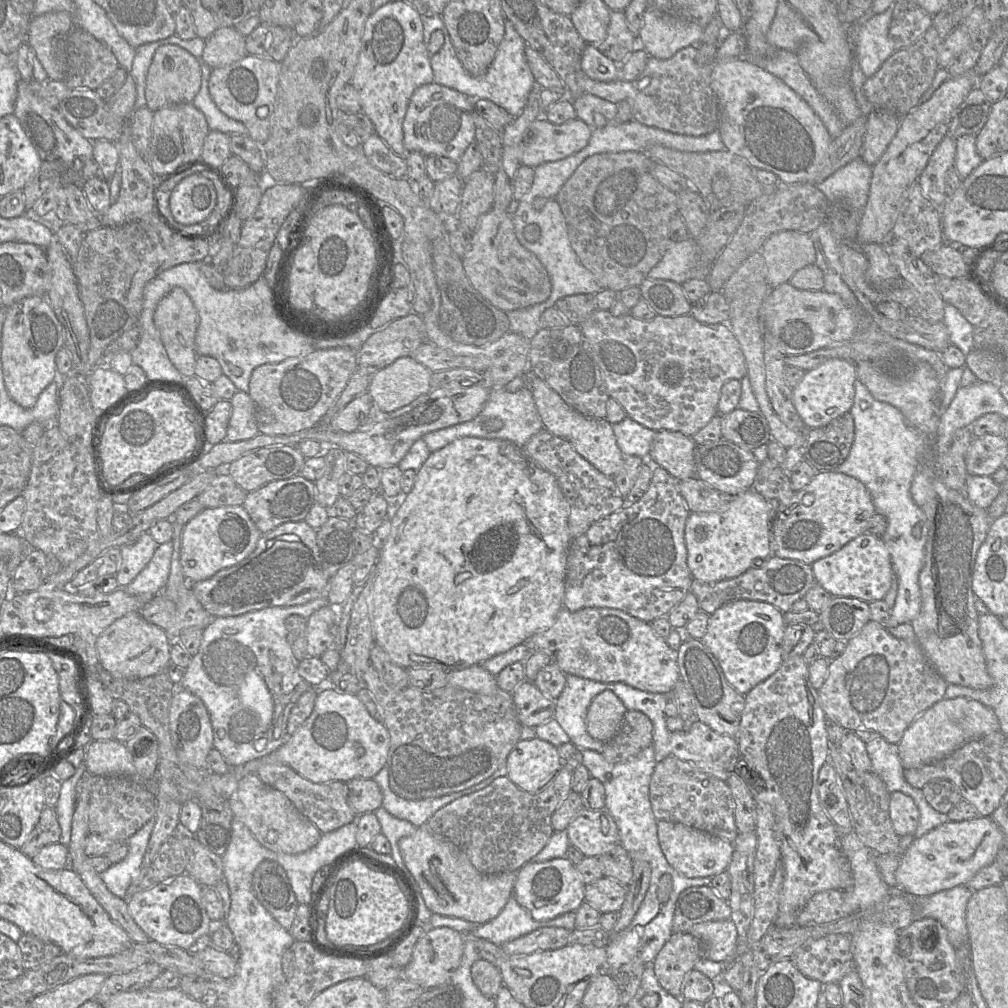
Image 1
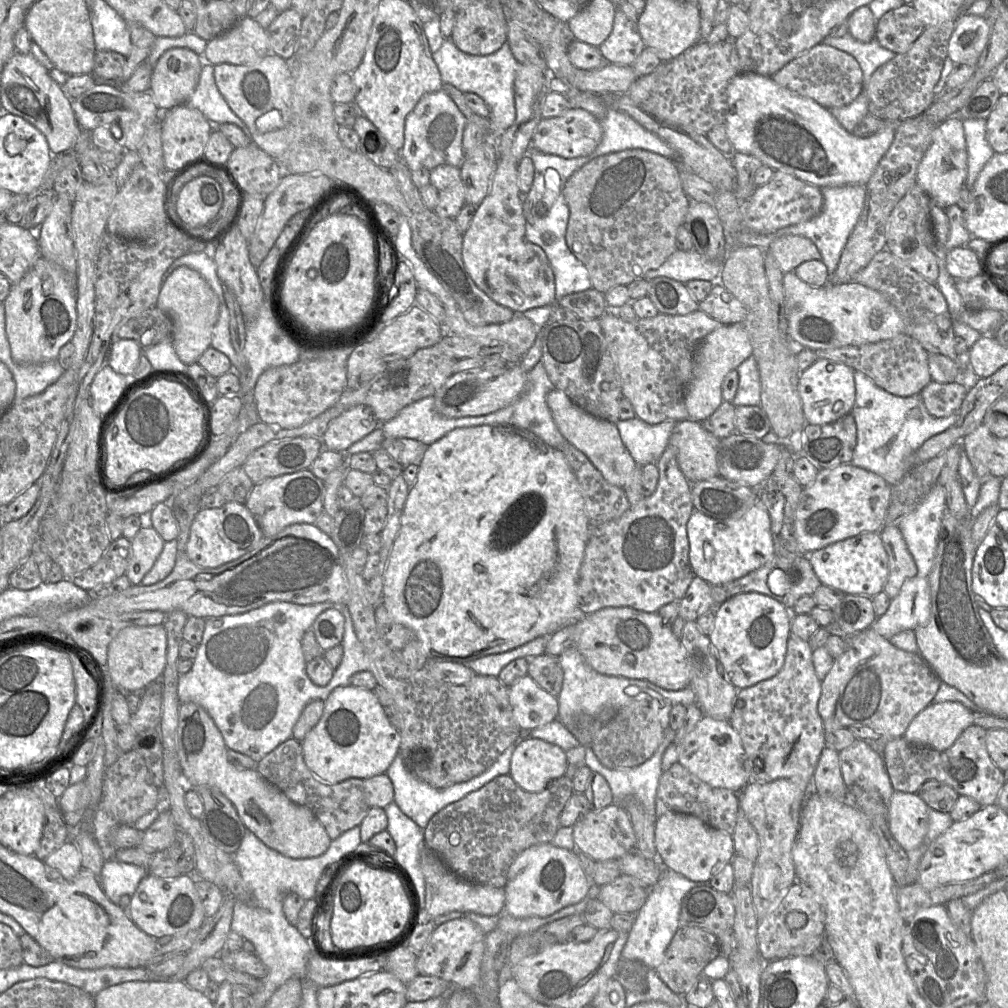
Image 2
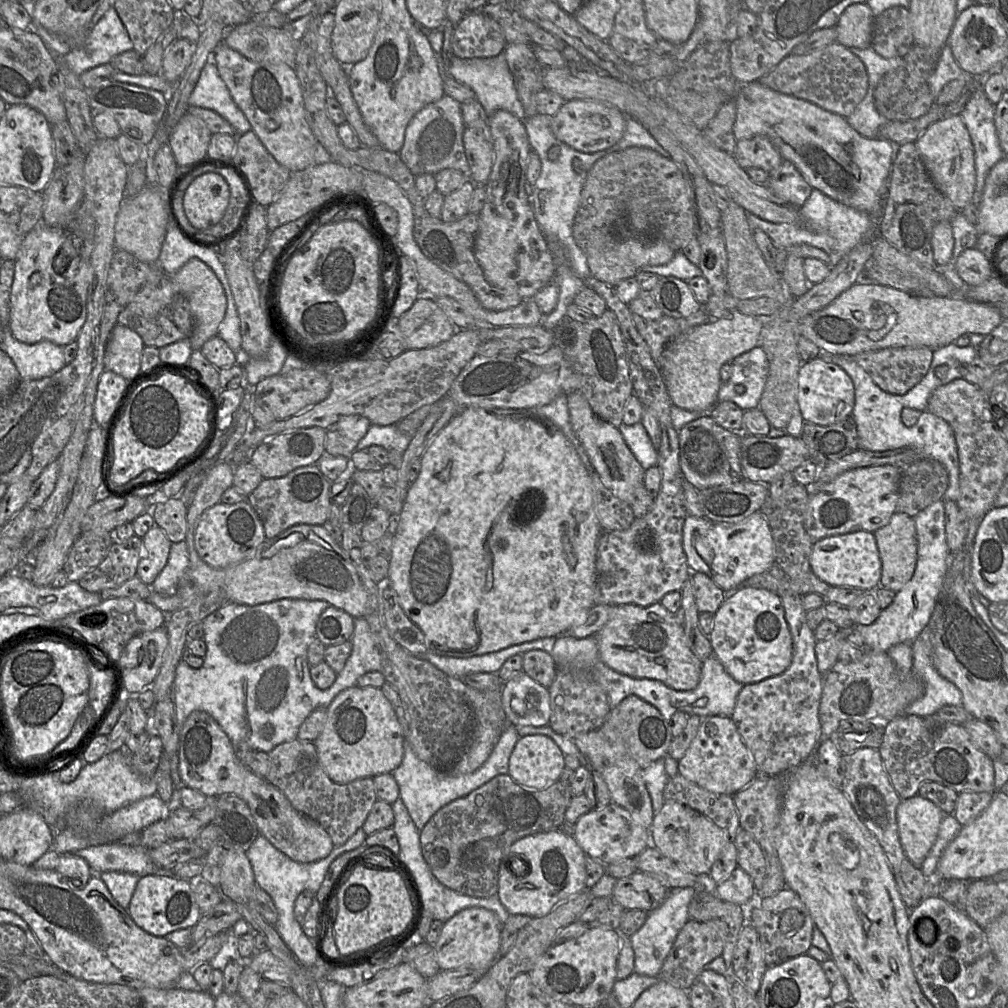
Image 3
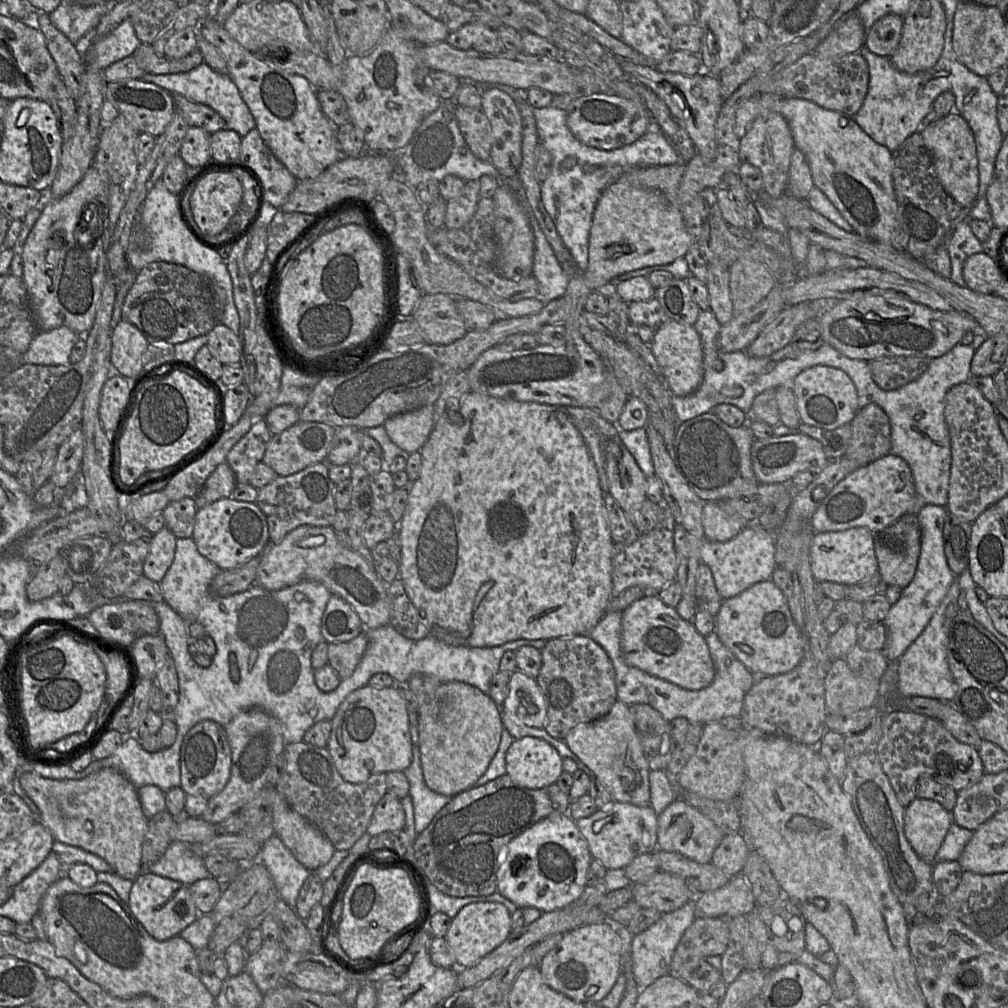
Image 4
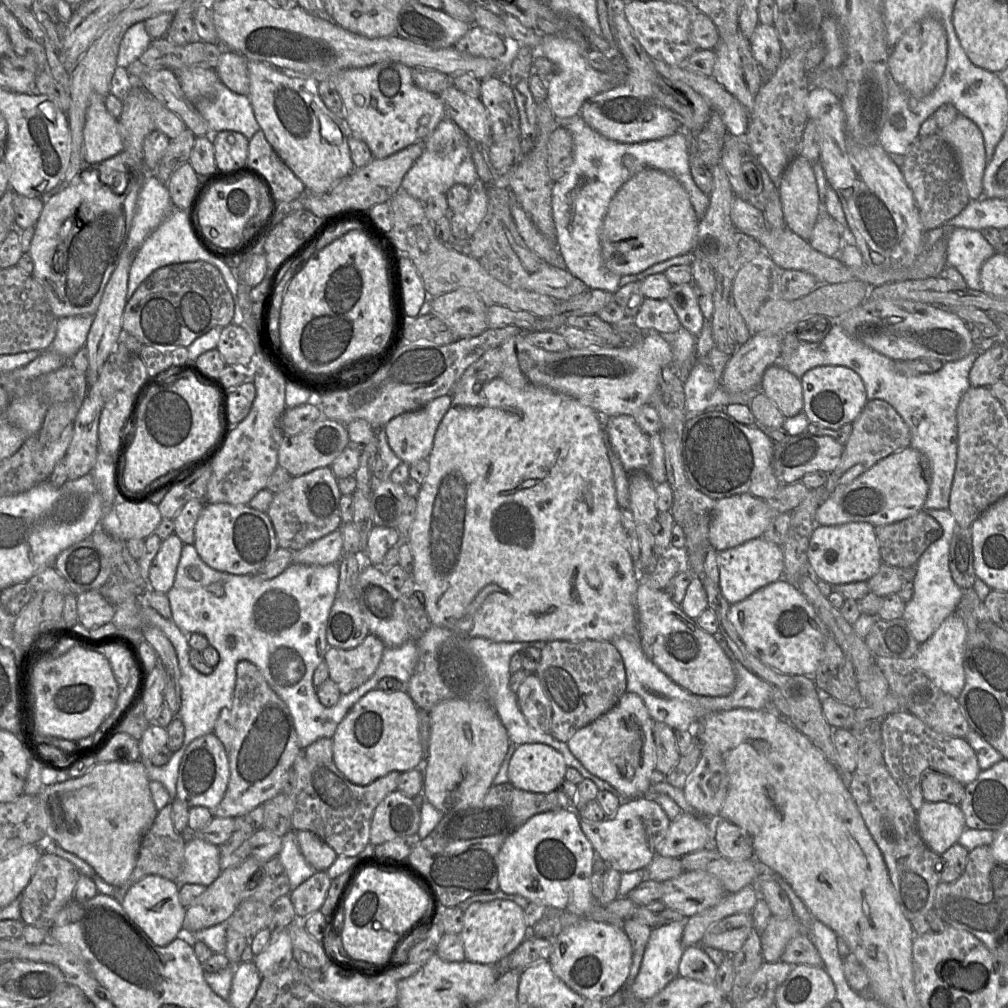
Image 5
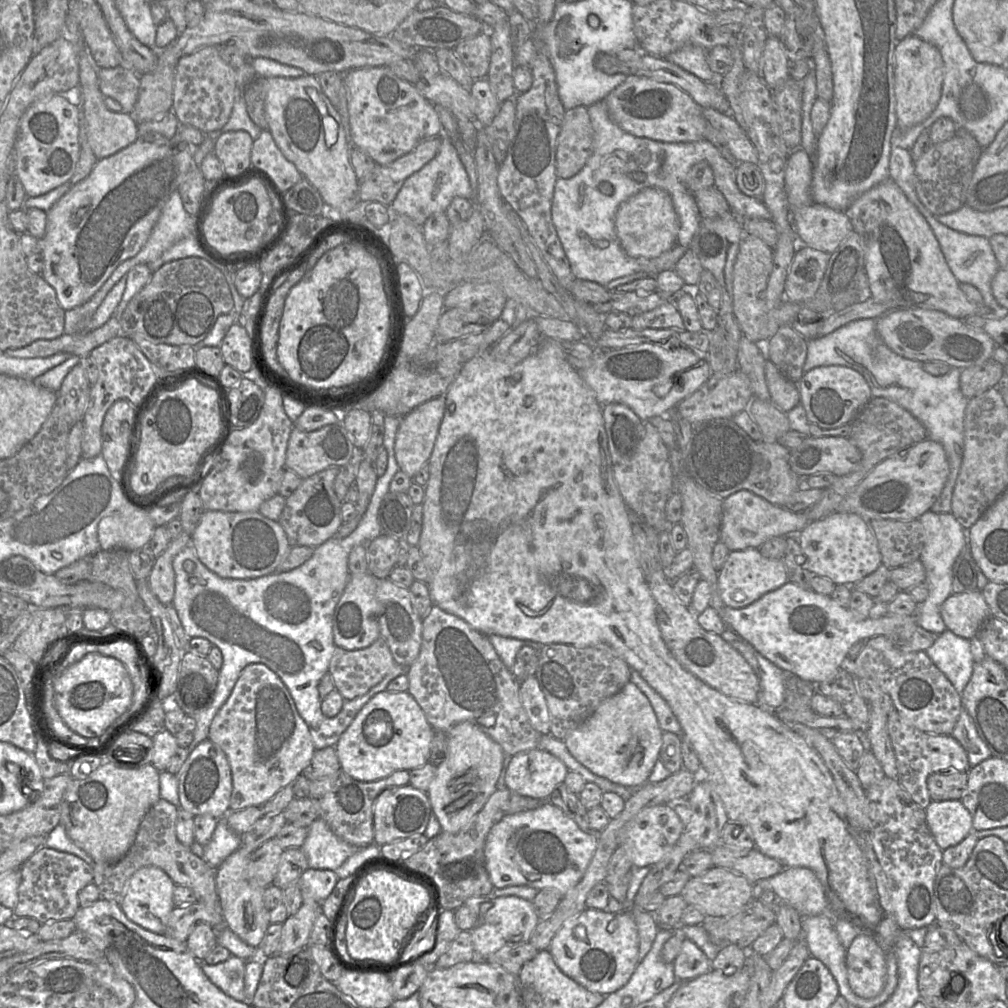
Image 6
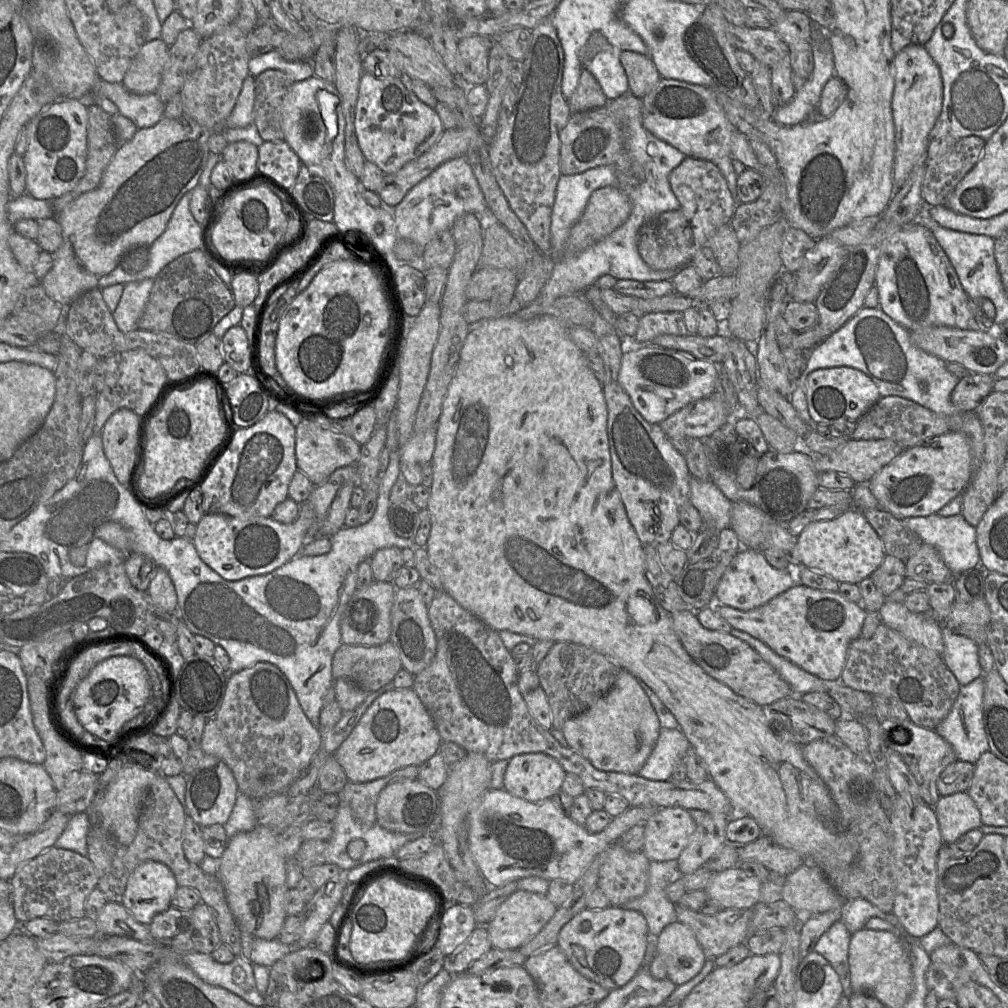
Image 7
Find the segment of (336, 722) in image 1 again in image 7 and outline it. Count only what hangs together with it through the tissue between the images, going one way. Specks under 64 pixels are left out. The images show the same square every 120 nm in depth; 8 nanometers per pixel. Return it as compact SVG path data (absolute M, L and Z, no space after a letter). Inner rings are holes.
M412 688L394 689L370 705L333 756L350 782L365 783L408 766L419 767L438 753L441 744L434 721L416 692Z

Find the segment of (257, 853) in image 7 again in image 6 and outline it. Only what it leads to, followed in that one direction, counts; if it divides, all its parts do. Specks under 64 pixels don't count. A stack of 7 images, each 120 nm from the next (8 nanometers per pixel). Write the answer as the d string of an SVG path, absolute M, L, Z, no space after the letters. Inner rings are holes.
M240 847L228 856L216 869L216 887L225 926L248 945L258 947L271 923L263 901L265 888L255 887L247 879L247 865L251 853Z

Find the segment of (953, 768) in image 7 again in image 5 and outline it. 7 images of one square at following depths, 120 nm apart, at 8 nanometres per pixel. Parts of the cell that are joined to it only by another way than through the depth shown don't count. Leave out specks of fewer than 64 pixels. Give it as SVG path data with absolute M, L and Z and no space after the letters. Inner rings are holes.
M926 770L921 776L921 790L927 802L947 802L959 805L965 794L965 786L948 775Z

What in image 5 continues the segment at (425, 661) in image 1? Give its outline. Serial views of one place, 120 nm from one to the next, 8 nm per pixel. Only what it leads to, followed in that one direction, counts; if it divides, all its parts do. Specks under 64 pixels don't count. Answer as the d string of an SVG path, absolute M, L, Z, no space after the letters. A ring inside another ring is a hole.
M499 377L482 384L478 392L471 390L449 394L451 405L436 430L432 450L427 457L429 470L416 496L416 516L407 540L414 560L413 574L409 577L423 593L431 624L469 639L482 637L495 642L611 642L638 631L635 598L639 577L626 547L604 432L605 418L571 396L540 386L514 388Z

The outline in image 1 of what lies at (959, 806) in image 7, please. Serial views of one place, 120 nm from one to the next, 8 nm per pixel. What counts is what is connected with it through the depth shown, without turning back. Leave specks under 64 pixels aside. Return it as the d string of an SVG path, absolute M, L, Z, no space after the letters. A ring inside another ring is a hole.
M898 791L890 793L889 817L899 837L915 833L919 816L919 810L911 797Z

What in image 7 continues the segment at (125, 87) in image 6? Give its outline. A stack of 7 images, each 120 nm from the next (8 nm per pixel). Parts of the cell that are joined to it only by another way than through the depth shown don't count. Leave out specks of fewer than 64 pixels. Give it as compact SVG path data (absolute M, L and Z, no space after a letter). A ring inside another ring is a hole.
M99 78L94 90L80 98L89 106L99 98L108 98L117 107L118 113L130 119L137 127L149 128L163 117L165 104L156 93L136 94L121 83L110 83Z

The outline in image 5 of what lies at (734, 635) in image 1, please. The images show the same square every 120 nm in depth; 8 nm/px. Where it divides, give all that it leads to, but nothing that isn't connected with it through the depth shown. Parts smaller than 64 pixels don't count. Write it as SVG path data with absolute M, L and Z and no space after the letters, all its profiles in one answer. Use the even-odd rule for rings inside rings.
M784 579L730 605L728 619L749 652L769 667L791 675L813 676L819 666L826 626L812 604Z

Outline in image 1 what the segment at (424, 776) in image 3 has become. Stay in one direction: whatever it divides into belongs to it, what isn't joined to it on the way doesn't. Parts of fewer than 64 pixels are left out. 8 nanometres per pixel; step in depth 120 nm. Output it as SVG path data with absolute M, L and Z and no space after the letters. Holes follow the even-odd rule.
M387 764L373 779L377 782L383 793L382 807L394 817L407 820L418 828L425 827L429 819L442 807L452 803L458 798L479 791L491 784L496 778L506 775L507 769L506 766L503 766L489 778L471 788L443 797L425 800L406 800L396 795L390 788Z

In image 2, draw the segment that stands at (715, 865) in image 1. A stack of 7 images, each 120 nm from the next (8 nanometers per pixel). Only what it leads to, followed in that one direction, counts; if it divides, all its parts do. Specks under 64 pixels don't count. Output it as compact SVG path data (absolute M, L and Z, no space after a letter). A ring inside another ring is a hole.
M667 812L656 819L655 846L662 864L695 882L709 882L735 856L733 837L705 824L699 818Z

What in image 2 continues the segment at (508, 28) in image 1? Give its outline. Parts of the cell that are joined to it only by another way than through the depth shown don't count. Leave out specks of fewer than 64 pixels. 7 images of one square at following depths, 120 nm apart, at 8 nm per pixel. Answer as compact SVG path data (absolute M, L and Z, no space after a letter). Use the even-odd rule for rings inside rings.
M435 18L423 24L423 31L443 84L451 84L463 94L474 93L481 97L490 110L488 119L492 132L504 132L516 119L514 79L518 61L513 56L509 43L506 41L499 50L490 55L469 55L461 52L450 38L443 37L439 21L439 18Z

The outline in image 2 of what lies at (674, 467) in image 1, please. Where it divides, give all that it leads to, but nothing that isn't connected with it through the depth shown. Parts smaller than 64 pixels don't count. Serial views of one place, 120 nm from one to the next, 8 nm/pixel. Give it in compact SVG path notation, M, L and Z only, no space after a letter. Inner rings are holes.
M694 420L677 422L669 440L669 445L677 451L678 465L690 483L719 476L719 444L718 437Z

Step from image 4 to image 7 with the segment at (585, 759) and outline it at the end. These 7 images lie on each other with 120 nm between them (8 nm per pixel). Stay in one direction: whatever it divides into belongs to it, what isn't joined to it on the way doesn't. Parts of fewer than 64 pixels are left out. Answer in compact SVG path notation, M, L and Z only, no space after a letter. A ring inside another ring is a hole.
M621 670L612 688L561 729L569 748L602 771L638 774L653 751L660 732L658 716L638 679Z

